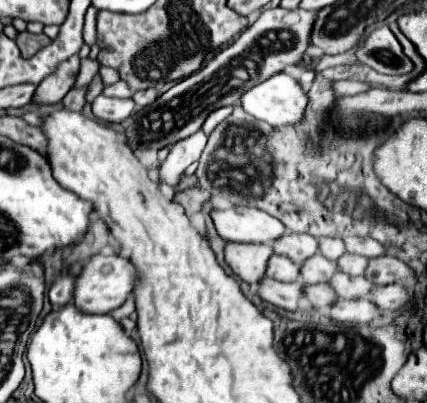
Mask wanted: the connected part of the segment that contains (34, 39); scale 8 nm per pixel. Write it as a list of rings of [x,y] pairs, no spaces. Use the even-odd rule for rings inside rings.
[[[28,30],[26,32],[20,32],[18,38],[16,38],[16,44],[18,44],[18,48],[20,48],[20,52],[22,52],[24,58],[34,56],[40,48],[48,46],[50,42],[52,40],[46,34],[30,34]]]

